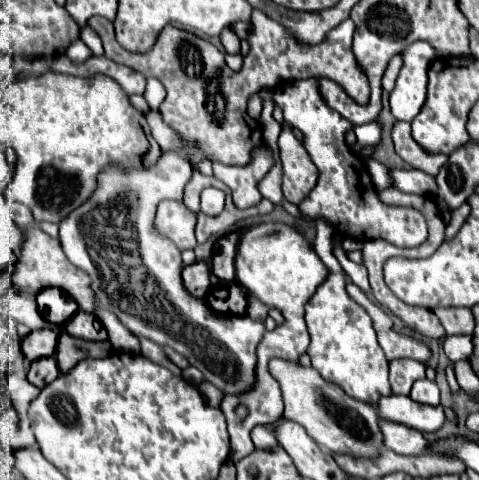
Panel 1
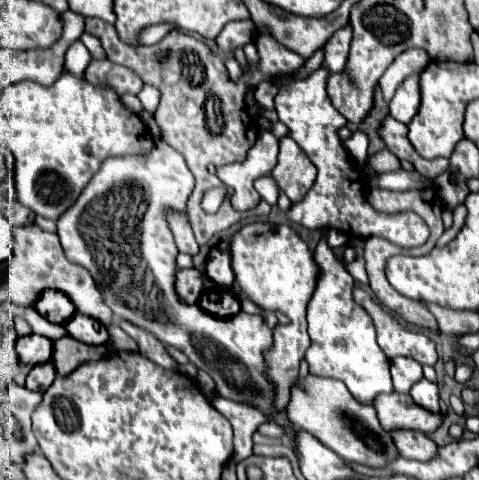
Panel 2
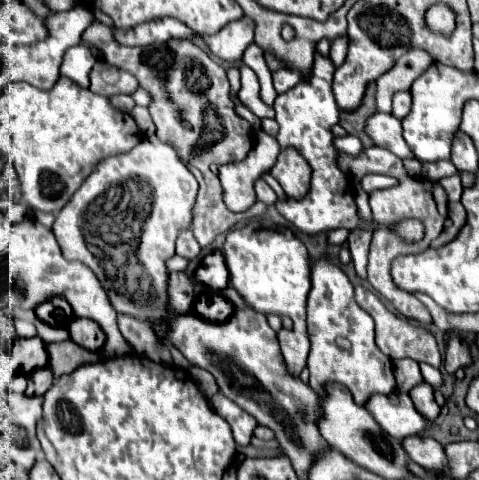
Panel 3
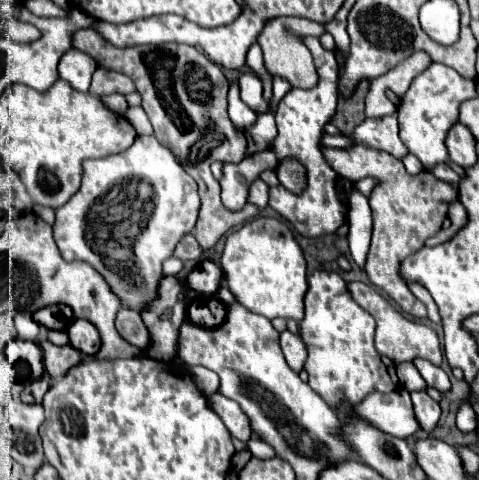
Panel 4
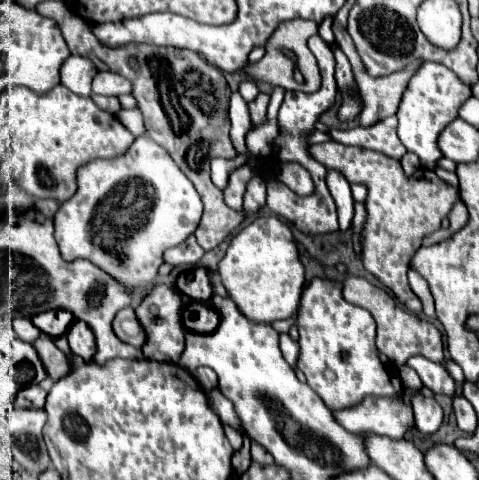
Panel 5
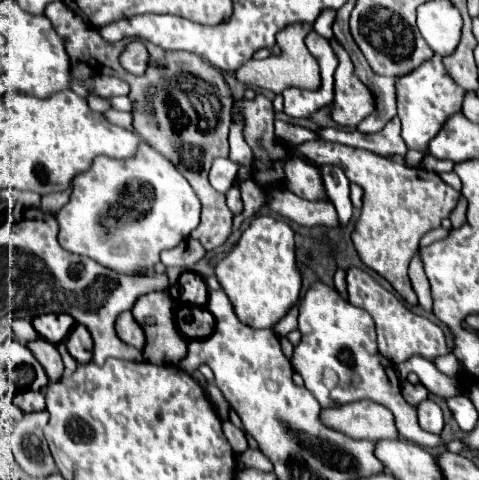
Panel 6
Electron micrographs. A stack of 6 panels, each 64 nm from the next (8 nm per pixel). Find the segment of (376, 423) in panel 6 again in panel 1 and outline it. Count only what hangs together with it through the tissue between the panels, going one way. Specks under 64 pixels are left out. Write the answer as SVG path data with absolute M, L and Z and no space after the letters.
M382 396L378 400L378 414L386 422L404 424L420 432L436 432L444 424L442 406L424 406L414 402L410 396Z

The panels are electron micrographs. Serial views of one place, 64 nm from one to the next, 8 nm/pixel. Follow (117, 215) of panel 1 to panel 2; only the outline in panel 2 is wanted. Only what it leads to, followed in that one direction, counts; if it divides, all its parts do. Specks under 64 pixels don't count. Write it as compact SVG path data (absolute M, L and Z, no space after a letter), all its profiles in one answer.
M162 140L156 142L144 154L106 158L100 170L86 184L78 200L58 218L56 226L58 226L60 244L70 262L84 266L92 274L92 278L96 280L96 286L104 296L104 302L108 304L108 308L114 312L116 318L128 320L152 332L164 344L170 344L182 350L198 370L206 370L214 378L216 392L220 396L260 408L260 412L264 412L268 422L282 426L284 434L292 442L294 424L288 420L286 410L274 410L274 400L272 400L274 388L266 374L268 364L264 358L264 352L272 348L274 338L272 338L272 330L264 322L264 316L238 312L228 320L218 320L214 316L200 312L200 308L196 306L180 304L174 292L174 272L176 272L174 258L178 250L174 244L174 234L168 228L166 216L170 210L186 214L186 202L192 190L194 190L194 176L188 170L184 158Z

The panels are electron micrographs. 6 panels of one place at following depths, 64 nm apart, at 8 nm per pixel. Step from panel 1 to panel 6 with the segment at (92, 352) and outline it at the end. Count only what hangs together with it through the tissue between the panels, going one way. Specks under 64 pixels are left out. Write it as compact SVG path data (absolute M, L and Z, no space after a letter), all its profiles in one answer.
M42 338L32 340L32 342L28 342L26 346L28 346L30 352L34 354L34 358L42 364L42 368L46 370L50 382L60 380L62 370L64 370L64 364L62 364L62 358L60 358L56 346L54 346L54 344L48 344L48 342L42 340Z

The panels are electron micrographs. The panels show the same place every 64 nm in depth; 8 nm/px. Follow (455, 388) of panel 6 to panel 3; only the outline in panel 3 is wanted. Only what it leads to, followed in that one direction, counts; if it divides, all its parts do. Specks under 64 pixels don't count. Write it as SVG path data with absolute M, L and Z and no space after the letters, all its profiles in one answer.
M422 362L422 364L420 364L420 370L422 370L422 376L424 376L424 382L428 382L428 384L434 386L434 388L440 388L440 386L442 386L442 374L440 374L438 368Z

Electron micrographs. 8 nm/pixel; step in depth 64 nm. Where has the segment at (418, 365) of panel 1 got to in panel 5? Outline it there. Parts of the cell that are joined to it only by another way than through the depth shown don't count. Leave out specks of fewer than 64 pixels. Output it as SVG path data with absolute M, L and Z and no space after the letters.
M402 366L402 368L400 368L400 376L402 376L406 388L412 388L412 390L420 390L420 388L422 388L422 382L420 382L418 374L416 374L412 368Z

